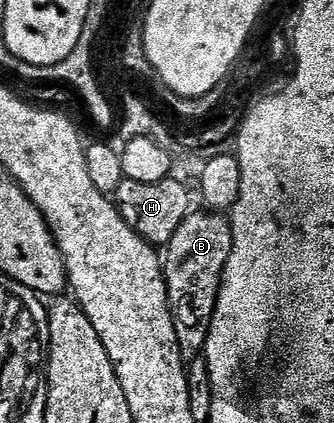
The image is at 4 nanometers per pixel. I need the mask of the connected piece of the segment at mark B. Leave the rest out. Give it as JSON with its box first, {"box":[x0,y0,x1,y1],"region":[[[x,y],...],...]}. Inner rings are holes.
{"box":[162,211,232,363],"region":[[[193,211],[186,219],[182,219],[182,227],[174,231],[174,239],[170,239],[162,253],[174,335],[178,335],[178,351],[186,363],[201,360],[210,327],[214,323],[220,285],[224,281],[226,263],[232,250],[231,220],[220,211],[203,212]]]}

